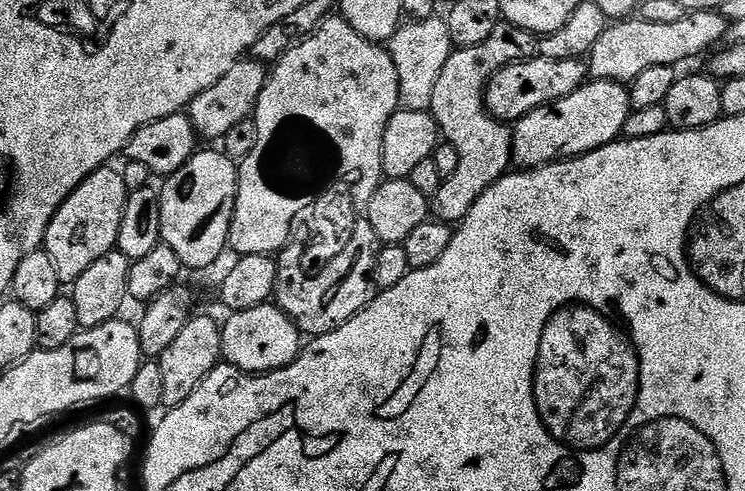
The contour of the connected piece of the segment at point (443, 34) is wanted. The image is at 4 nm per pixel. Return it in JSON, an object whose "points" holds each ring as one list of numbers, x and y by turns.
{"points":[[440,14,425,20,409,19,401,23,399,30,387,41,386,47,392,55,394,70,398,70,401,105,419,112,429,111,434,98,434,85,438,83,438,74,442,74,442,66,446,66,454,51,447,19]]}

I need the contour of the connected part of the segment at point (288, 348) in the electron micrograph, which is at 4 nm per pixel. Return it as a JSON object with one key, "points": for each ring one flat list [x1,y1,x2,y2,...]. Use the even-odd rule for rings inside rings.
{"points":[[269,302,267,304,263,304,262,306,254,306,250,310,242,310,241,312,231,313,227,317,228,321,223,321,220,333,222,334,222,356,225,361,229,364,233,364,236,368,240,368,243,372,250,372,253,374,259,374,262,372,273,372,274,370,278,370,279,368,285,368,287,364,292,364,295,362,297,356,300,355,302,351,302,333,299,328,297,328,296,323,292,321,292,319,284,313,284,309,277,306,275,303]]}

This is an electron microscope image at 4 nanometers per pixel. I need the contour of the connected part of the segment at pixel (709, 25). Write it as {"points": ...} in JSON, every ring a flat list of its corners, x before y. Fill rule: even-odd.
{"points":[[716,10,689,11,678,22,670,22,670,26,639,18,612,22,602,38,594,42,586,57,588,71,597,80,614,80,618,84,627,85,649,66,680,66,683,60,692,60,695,56,702,55,707,48,715,49,721,43,719,40,724,40,729,35,729,27,729,21]]}

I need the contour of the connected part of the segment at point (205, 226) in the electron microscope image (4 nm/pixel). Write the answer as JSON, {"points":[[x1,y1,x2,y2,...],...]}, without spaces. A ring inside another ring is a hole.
{"points":[[197,150,159,189,162,226,160,238,178,254,181,265,208,268,228,248,228,235,236,205,236,183,240,180,237,161,222,150]]}

